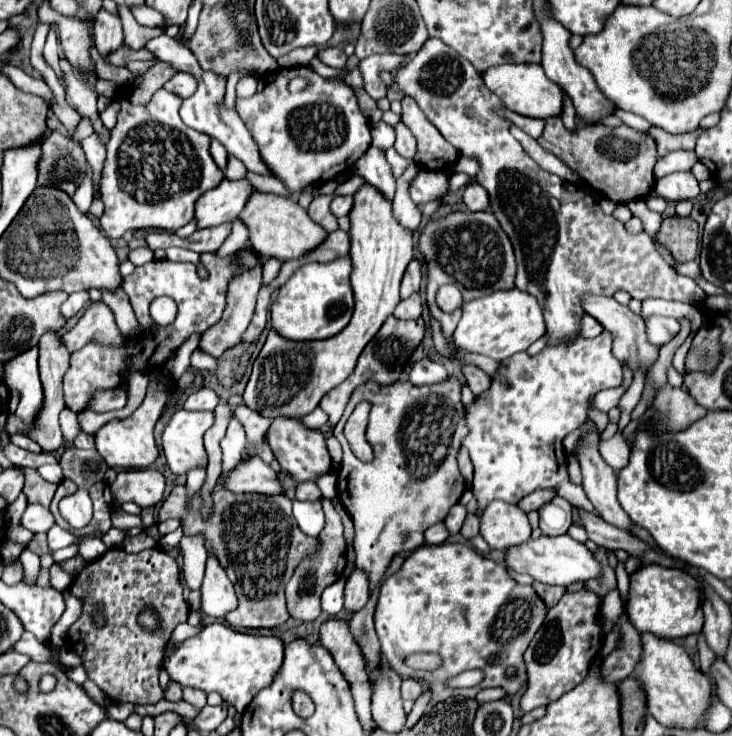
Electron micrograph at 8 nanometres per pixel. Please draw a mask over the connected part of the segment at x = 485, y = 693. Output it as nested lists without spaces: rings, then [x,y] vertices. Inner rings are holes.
[[[486,688],[481,689],[475,699],[478,701],[478,704],[481,705],[488,701],[501,699],[505,695],[506,693],[502,688]]]

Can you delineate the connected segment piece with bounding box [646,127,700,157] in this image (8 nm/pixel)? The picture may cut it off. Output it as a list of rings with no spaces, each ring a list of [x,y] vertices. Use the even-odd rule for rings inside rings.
[[[650,127],[646,131],[648,135],[652,135],[658,143],[658,155],[666,155],[670,151],[676,151],[676,149],[694,149],[696,145],[696,139],[700,137],[700,129],[696,133],[686,133],[686,135],[670,135],[666,131],[662,131],[660,127]]]

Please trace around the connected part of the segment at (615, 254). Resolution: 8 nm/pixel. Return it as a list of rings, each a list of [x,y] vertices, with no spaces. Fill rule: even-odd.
[[[428,39],[424,47],[408,59],[408,65],[402,65],[398,69],[396,85],[400,87],[400,91],[416,99],[426,117],[436,125],[444,139],[458,149],[460,155],[474,157],[478,161],[480,171],[476,175],[476,181],[490,193],[490,211],[496,215],[502,229],[508,233],[516,251],[516,287],[538,299],[546,319],[546,333],[550,335],[548,345],[556,345],[564,339],[574,339],[578,335],[580,317],[584,315],[578,303],[580,293],[612,297],[616,289],[626,289],[638,301],[644,301],[648,297],[660,297],[666,301],[680,301],[692,305],[702,301],[704,291],[690,277],[678,275],[674,269],[670,269],[654,249],[652,239],[644,231],[638,235],[630,235],[620,221],[616,221],[612,215],[602,213],[594,195],[584,193],[570,181],[564,181],[540,169],[540,165],[536,165],[536,161],[532,161],[524,153],[522,145],[508,131],[510,123],[494,113],[494,109],[502,107],[502,101],[498,101],[498,97],[484,85],[482,75],[470,65],[470,61],[460,57],[452,47],[442,41]]]

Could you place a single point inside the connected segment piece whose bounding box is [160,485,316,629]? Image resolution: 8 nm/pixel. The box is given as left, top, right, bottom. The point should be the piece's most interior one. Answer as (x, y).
(256, 540)

